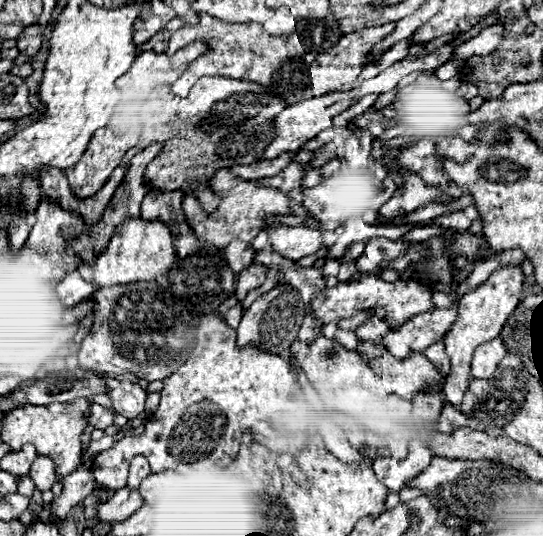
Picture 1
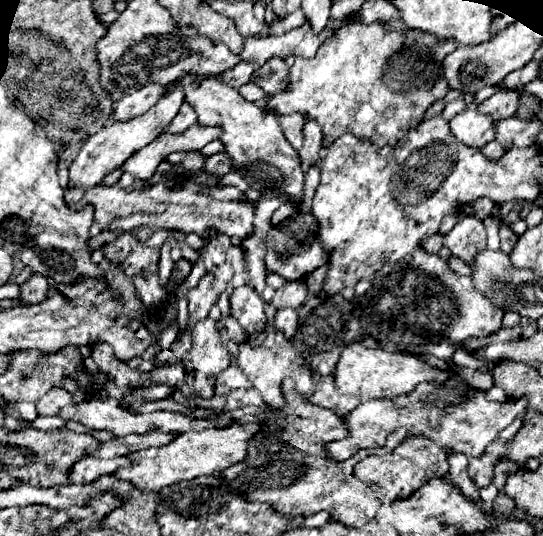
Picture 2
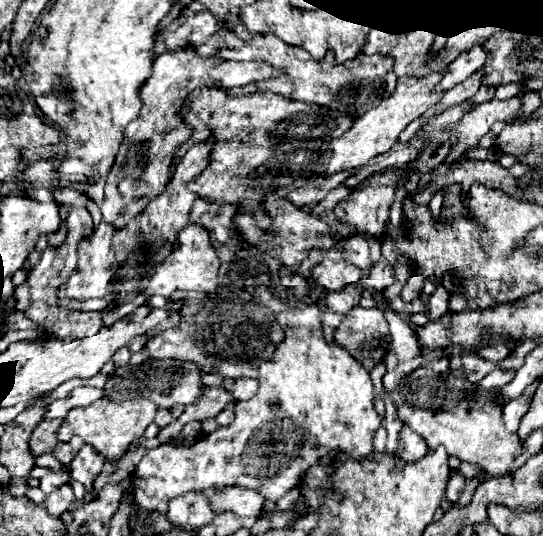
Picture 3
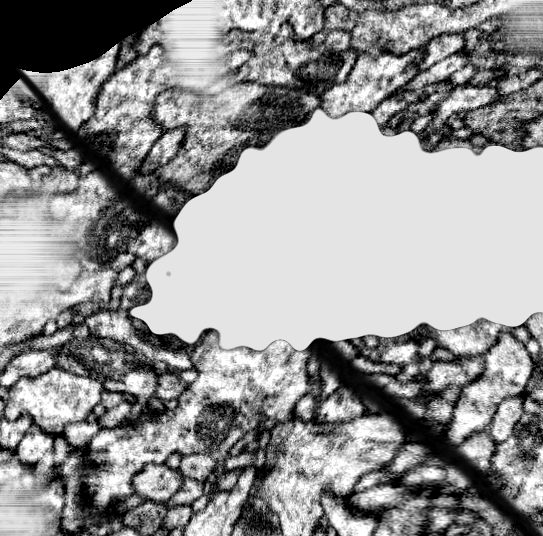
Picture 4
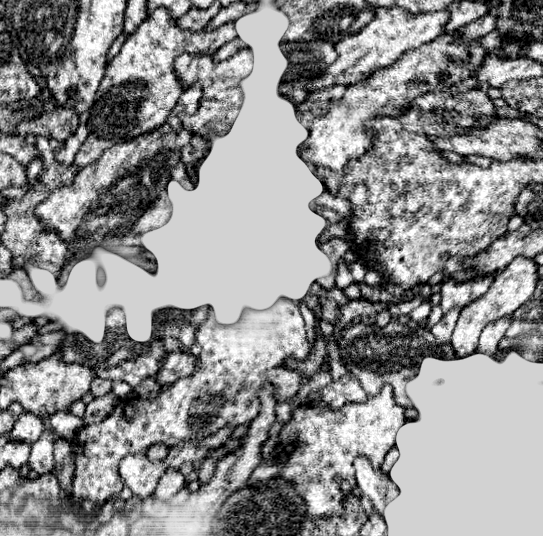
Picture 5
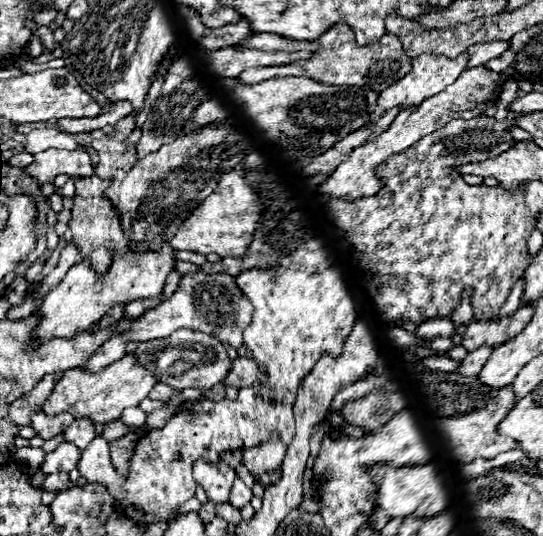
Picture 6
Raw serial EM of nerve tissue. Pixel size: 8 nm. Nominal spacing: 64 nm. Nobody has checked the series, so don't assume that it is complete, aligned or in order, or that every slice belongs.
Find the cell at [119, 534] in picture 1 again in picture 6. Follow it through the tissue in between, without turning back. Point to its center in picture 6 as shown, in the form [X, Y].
[241, 494]

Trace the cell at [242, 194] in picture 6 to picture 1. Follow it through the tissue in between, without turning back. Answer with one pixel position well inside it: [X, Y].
[139, 247]

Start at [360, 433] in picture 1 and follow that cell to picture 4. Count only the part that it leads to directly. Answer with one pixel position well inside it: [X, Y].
[340, 405]

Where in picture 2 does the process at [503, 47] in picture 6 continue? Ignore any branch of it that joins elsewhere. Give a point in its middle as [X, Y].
[84, 470]

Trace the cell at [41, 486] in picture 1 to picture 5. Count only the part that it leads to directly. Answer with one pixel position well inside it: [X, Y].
[29, 427]

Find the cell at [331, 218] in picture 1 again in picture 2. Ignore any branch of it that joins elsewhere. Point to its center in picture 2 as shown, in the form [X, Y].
[205, 355]

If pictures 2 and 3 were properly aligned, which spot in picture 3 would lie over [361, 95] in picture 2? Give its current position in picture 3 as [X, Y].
[365, 506]

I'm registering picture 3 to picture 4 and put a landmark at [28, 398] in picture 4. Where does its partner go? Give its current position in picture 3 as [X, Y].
[83, 420]

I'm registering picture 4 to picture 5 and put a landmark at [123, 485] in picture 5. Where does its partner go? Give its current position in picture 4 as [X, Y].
[145, 489]

